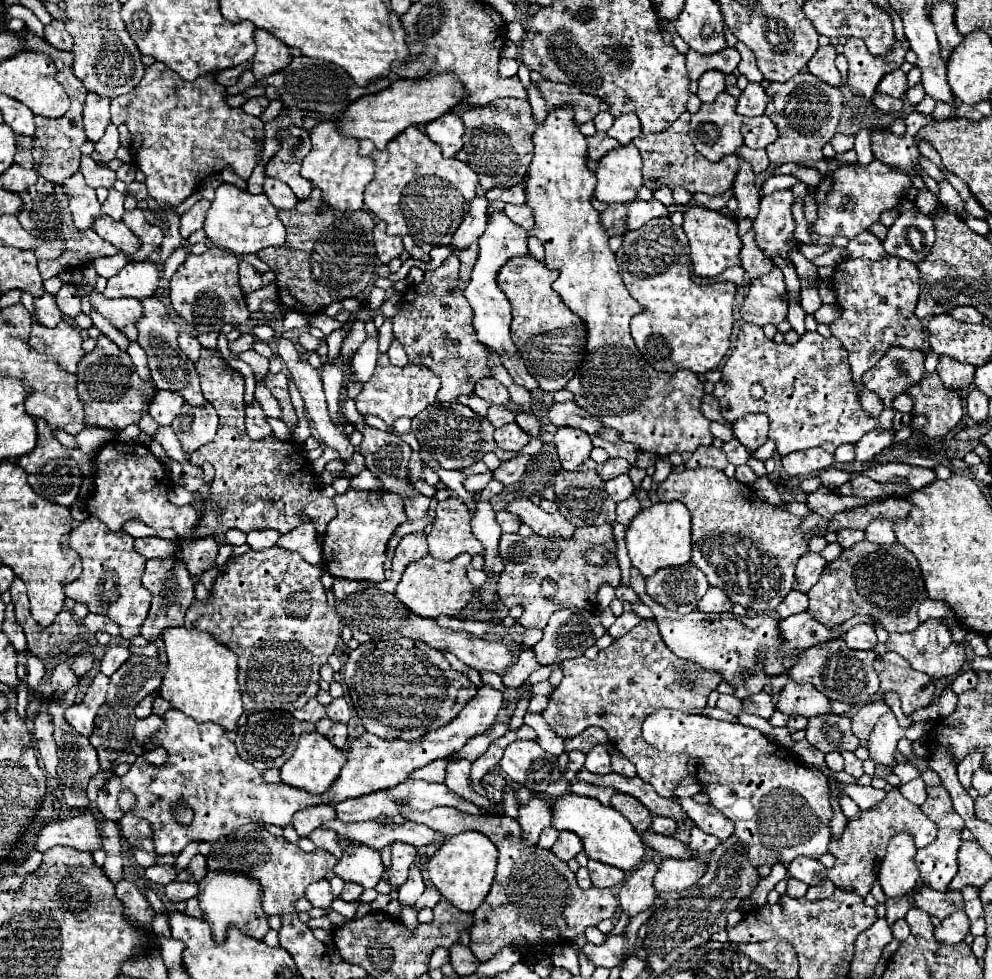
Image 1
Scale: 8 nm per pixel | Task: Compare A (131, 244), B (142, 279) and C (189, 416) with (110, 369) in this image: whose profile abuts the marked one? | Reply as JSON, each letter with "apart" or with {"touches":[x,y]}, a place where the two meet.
{"A":"apart","B":"apart","C":"apart"}

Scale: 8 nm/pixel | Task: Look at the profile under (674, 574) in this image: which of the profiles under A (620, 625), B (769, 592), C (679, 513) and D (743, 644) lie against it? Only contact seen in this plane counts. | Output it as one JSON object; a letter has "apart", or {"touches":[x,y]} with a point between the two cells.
{"A":"apart","B":{"touches":[701,571]},"C":{"touches":[666,567]},"D":{"touches":[663,605]}}

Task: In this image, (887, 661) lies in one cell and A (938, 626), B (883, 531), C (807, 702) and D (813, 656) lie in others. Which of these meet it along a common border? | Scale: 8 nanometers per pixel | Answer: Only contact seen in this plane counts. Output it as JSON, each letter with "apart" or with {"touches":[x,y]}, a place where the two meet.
{"A":{"touches":[910,665]},"B":"apart","C":"apart","D":{"touches":[876,675]}}

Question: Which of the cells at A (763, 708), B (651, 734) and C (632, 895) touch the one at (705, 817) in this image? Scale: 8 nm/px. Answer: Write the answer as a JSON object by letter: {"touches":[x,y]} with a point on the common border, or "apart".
{"A":"apart","B":{"touches":[724,815]},"C":"apart"}

